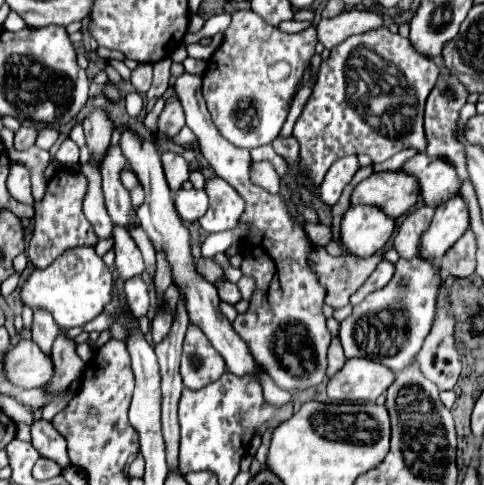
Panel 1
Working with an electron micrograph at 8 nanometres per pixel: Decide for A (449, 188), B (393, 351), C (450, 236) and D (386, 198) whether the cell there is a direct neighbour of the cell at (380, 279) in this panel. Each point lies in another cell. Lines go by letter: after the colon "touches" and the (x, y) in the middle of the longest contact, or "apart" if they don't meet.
A: apart
B: touches (377, 289)
C: apart
D: apart

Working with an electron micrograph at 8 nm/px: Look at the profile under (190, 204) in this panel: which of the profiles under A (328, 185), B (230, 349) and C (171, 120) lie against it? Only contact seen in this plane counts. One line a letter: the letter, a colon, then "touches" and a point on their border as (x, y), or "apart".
A: apart
B: touches (173, 201)
C: apart

